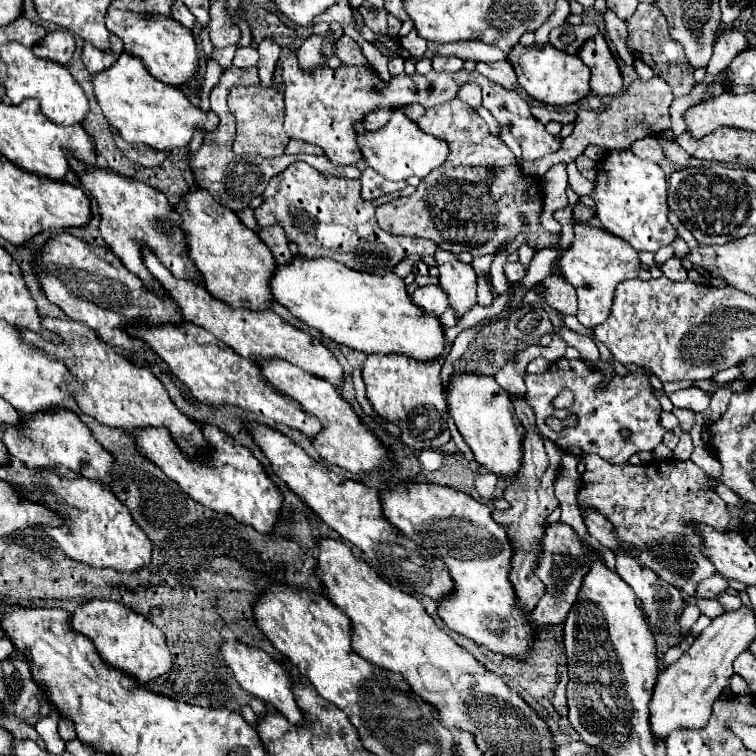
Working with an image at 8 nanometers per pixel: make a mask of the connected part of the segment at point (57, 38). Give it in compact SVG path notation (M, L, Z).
M52 31L44 37L44 41L40 41L40 45L32 47L36 57L50 59L62 65L66 65L72 59L74 49L74 37L68 31Z

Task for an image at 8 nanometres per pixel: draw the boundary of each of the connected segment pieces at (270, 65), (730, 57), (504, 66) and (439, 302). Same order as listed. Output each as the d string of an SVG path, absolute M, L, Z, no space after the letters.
M264 39L262 43L258 43L258 53L260 53L260 61L256 67L260 73L260 81L264 87L270 87L276 61L280 57L280 45L274 39Z
M724 27L718 43L714 45L714 55L706 67L706 77L702 81L714 79L718 73L722 73L730 65L730 61L734 61L740 53L744 53L752 47L754 45L738 29Z
M498 61L498 63L478 63L476 71L484 77L488 77L490 81L502 85L504 89L512 91L518 87L518 77L514 67L508 61Z
M426 285L426 287L418 287L412 293L412 301L416 305L420 305L422 309L430 311L430 313L444 313L444 309L448 307L448 295L444 293L444 289L440 285Z

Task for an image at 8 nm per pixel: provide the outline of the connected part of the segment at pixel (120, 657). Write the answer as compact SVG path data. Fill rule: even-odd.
M88 601L72 613L72 627L94 641L96 649L100 651L100 657L106 663L126 673L132 673L140 685L160 677L162 673L168 673L172 667L172 655L166 645L164 633L156 625L146 621L146 617L130 611L128 607L116 601Z

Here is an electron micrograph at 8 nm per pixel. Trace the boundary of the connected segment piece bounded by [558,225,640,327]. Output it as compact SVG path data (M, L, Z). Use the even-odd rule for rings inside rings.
M575 225L572 247L566 249L558 259L558 269L560 269L560 275L576 289L578 321L584 327L596 327L604 323L608 317L616 285L620 281L638 277L640 257L632 247L628 247L628 242L618 236L586 225Z

